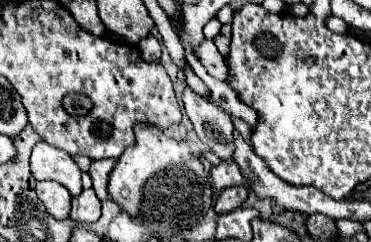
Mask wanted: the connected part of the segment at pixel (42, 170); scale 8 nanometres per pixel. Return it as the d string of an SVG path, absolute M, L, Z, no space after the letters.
M42 140L32 150L30 166L36 180L60 182L72 196L78 196L82 192L82 172L68 152Z

